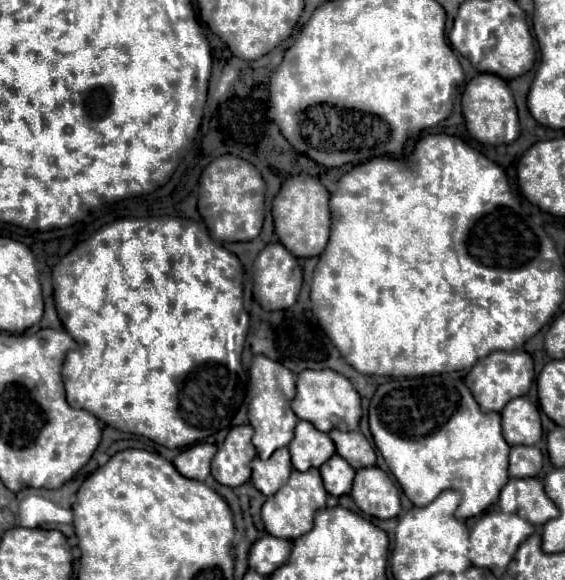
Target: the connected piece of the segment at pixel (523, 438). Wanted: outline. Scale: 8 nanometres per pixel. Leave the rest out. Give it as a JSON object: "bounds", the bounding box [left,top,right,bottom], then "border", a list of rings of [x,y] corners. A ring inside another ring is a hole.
{"bounds":[503,398,541,446],"border":[[[517,398],[511,400],[503,412],[503,438],[515,446],[515,444],[527,444],[533,446],[541,440],[541,418],[535,404],[529,402],[529,398]]]}

